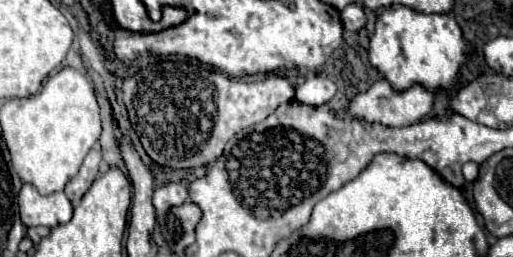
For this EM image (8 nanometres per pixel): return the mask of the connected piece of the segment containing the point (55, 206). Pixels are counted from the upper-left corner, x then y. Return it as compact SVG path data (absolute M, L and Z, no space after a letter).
M24 184L18 194L20 218L26 226L48 226L56 228L70 222L72 204L64 192L54 192L50 196L38 194L30 184Z

